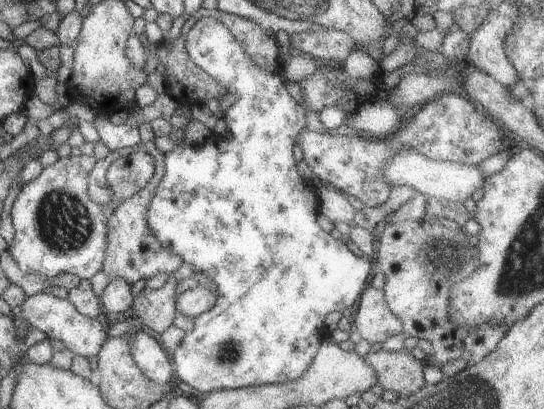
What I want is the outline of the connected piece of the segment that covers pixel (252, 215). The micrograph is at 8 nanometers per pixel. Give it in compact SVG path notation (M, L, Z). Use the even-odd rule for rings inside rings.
M213 17L201 18L191 30L183 37L185 48L193 62L200 66L209 76L217 79L218 83L224 84L226 92L235 94L231 108L224 112L224 120L228 124L230 134L226 138L209 138L203 145L181 143L173 150L164 154L165 172L161 182L157 185L153 198L146 210L146 221L150 232L162 244L163 248L176 254L183 262L187 262L193 269L205 274L218 286L218 297L216 303L204 313L193 318L195 327L187 331L182 343L171 355L173 367L177 376L182 380L182 387L192 386L199 392L209 393L223 389L240 389L253 385L270 385L287 382L299 378L311 364L313 357L320 348L321 341L328 335L325 326L325 316L330 312L342 311L355 304L355 300L361 296L367 285L367 278L371 272L372 257L357 256L351 251L344 241L333 238L324 231L317 223L317 213L320 212L316 187L310 180L301 177L297 171L297 163L293 155L293 148L298 136L305 130L307 120L305 109L289 95L287 88L281 82L279 74L271 74L260 69L252 58L245 52L244 46L235 40L232 32Z

